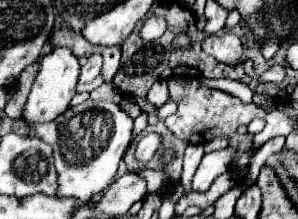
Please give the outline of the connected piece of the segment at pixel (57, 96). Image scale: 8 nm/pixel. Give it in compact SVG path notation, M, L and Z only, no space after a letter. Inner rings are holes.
M58 47L50 55L40 59L40 71L34 79L32 91L28 95L24 109L22 109L22 121L26 125L48 123L48 121L54 121L58 115L62 115L70 107L72 97L76 95L78 75L80 75L80 65L78 65L78 59L74 57L74 53L70 49Z

